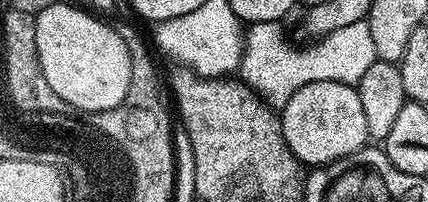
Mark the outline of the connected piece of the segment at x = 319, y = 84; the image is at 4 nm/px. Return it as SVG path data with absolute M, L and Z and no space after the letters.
M322 80L302 85L279 112L286 145L304 165L323 165L360 150L369 142L362 101L351 83Z

